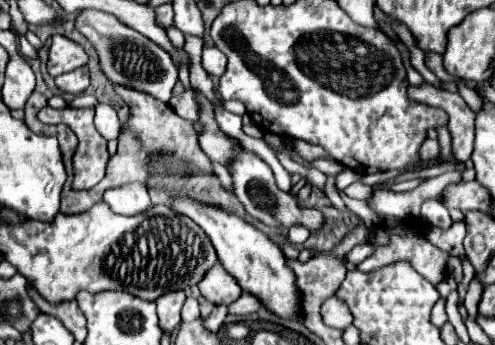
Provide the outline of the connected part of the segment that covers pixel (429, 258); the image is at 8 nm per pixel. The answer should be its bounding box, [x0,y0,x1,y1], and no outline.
[358,217,450,285]

